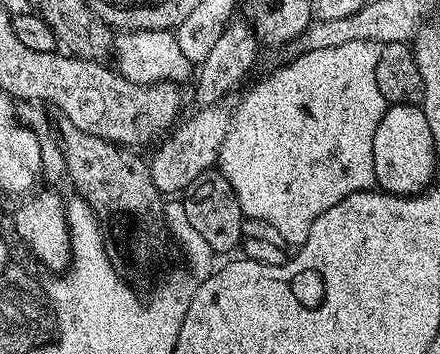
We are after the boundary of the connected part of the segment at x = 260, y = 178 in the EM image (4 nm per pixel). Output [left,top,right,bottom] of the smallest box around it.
[217,41,389,245]

